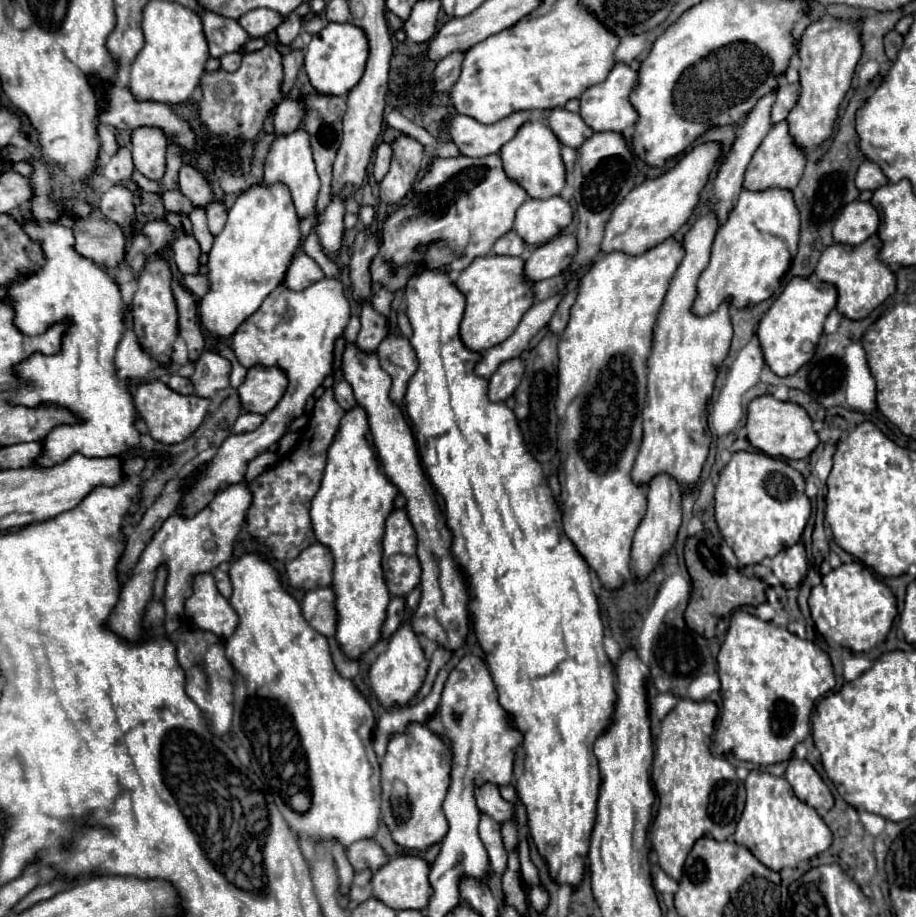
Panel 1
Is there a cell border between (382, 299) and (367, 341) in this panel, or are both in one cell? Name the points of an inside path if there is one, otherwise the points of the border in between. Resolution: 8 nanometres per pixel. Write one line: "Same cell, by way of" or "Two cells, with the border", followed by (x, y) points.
Two cells, with the border (370, 301), (373, 305), (373, 308), (375, 308), (377, 312), (384, 314), (389, 319)

